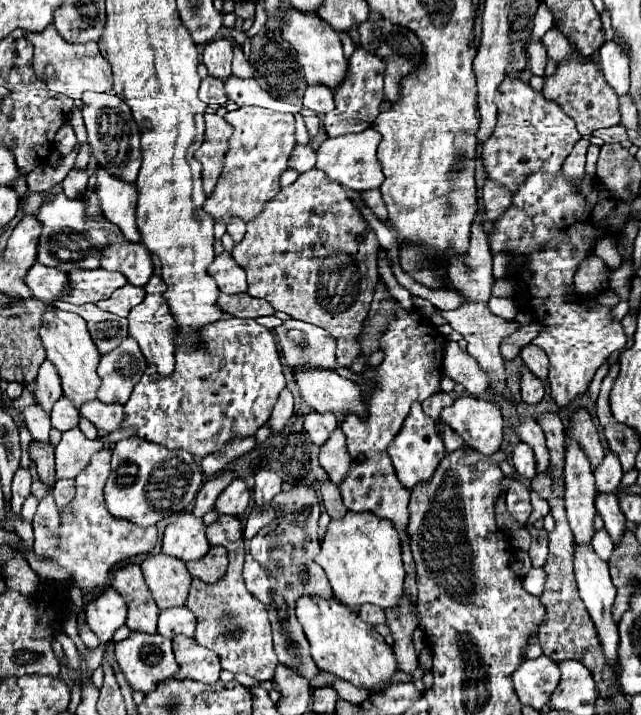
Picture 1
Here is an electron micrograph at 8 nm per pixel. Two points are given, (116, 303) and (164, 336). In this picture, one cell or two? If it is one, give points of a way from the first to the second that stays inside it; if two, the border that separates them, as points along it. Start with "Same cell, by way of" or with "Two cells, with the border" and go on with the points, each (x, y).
Two cells, with the border (127, 318), (130, 311), (144, 300), (146, 296), (144, 287)

